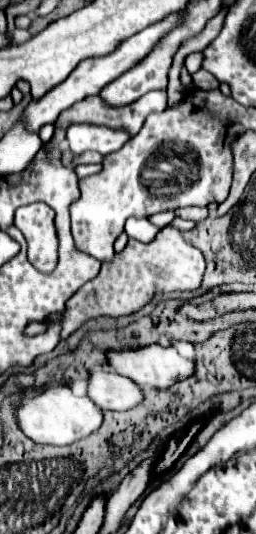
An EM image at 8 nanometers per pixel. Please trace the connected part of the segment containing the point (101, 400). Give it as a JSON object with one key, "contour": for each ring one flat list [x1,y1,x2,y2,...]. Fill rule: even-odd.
{"contour":[[89,368,87,396,103,410,129,410,143,400,141,388,115,372,103,372,101,368]]}

